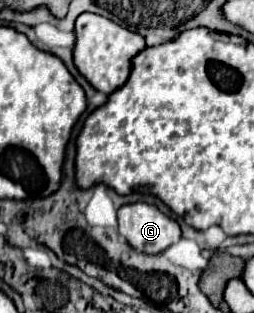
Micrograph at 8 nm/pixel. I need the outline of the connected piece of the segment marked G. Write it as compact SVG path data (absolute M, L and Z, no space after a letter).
M132 203L118 209L120 235L140 253L158 255L180 237L180 225L148 203Z

